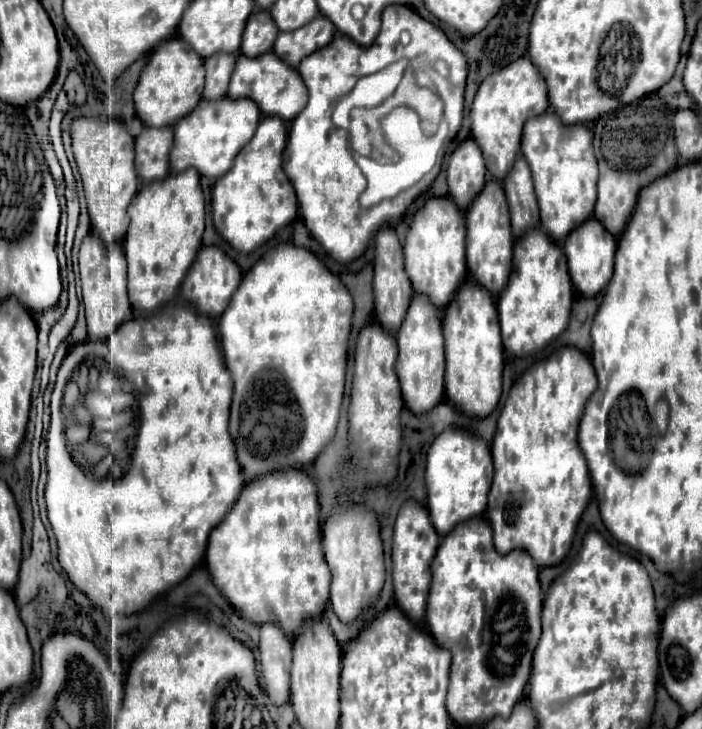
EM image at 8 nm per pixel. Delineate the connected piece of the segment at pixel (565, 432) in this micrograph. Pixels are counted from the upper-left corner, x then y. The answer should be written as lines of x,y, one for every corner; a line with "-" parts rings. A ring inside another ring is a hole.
564,347
548,359
534,363
512,385
492,439
494,479
486,509
498,553
510,553
516,547
522,547
540,567
558,565
566,557
574,539
576,523
592,497
590,473
586,459
578,447
578,419
582,417
582,407
594,389
596,375
590,357
576,347

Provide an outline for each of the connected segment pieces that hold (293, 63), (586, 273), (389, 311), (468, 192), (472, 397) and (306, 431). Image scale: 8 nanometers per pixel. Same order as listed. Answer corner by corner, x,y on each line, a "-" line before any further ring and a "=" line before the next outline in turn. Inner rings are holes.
318,15
300,29
280,33
274,43
274,53
280,59
286,59
290,67
298,67
298,63
306,55
330,43
330,39
334,37
334,31
336,31
334,23
330,23
330,19
326,19
324,15
=
590,217
588,221
580,223
570,231
564,243
564,253
568,259
568,271
572,277
572,283
578,293
584,297
592,297
606,289
606,283
610,281
612,269
614,269
614,251
616,251
616,239
598,223
598,219
=
384,225
376,233
376,255
374,255
374,311
376,319
380,321
386,331
392,335
398,333
398,327
406,315
406,307
412,295
410,279
404,269
404,255
402,255
402,245
390,225
=
474,139
462,141
448,159
448,187
454,203
464,211
486,183
486,165
=
468,277
446,305
442,317
446,347
446,399
474,417
490,415
502,395
504,349
498,327
498,311
486,287
=
280,243
244,275
230,307
220,317
218,335
234,381
230,433
246,483
276,469
308,467
332,439
344,395
352,297
338,277
308,249

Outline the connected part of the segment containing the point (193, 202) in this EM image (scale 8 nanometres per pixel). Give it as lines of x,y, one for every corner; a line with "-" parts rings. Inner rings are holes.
186,169
142,185
130,203
128,215
130,227
124,253
128,259
130,303
136,311
150,313
174,297
202,245
206,211
198,171

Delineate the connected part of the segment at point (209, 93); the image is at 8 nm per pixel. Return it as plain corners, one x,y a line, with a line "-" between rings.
214,53
206,59
206,87
204,99
220,99
226,95
230,71
234,69
236,53

